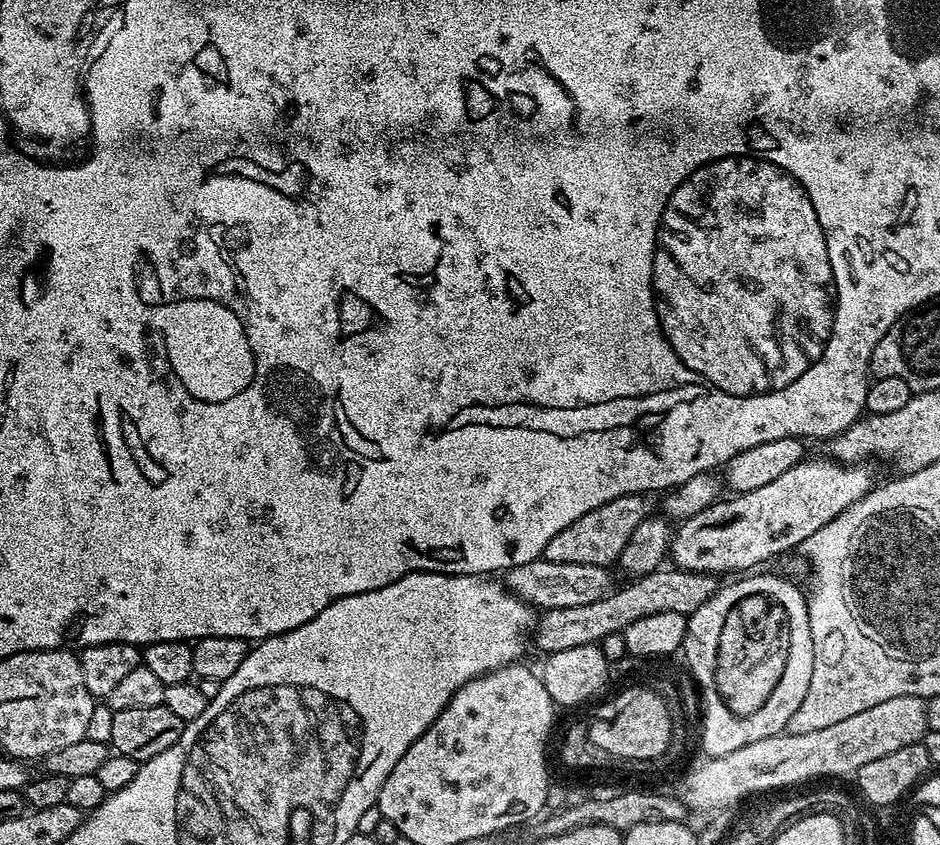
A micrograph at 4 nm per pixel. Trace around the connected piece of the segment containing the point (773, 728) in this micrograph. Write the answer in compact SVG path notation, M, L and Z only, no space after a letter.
M802 600L798 606L800 616L788 616L788 640L784 640L784 672L780 672L779 679L772 685L772 692L764 696L764 704L760 704L760 708L752 708L748 716L736 716L736 728L732 728L732 740L724 740L724 744L716 744L716 748L703 748L705 755L720 756L736 752L750 742L781 735L787 729L794 711L800 708L803 698L809 692L810 678L813 677L814 654L817 653L817 646L808 630L808 603Z

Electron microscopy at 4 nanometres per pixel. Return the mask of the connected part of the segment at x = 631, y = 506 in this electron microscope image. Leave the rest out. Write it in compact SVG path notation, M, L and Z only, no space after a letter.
M643 495L623 496L606 502L601 508L582 514L578 522L570 522L566 530L554 534L546 549L546 558L550 562L578 562L586 566L608 568L632 544L634 530L646 519Z

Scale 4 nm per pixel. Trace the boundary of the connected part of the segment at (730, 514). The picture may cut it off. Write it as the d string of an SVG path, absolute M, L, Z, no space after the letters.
M811 458L805 459L803 462L796 464L790 470L786 470L786 474L782 474L782 478L774 478L774 482L770 482L766 486L758 486L758 490L750 490L749 492L742 492L733 495L732 500L724 500L725 498L717 499L716 503L711 504L706 510L702 510L698 514L694 514L688 520L679 521L677 530L675 529L674 535L670 540L670 560L675 567L680 568L683 572L706 572L709 574L721 574L720 572L736 572L732 574L744 574L749 570L756 570L759 564L767 562L771 556L780 556L783 552L788 552L791 548L796 549L803 545L806 538L810 538L810 534L814 534L814 530L820 530L826 522L830 522L834 518L838 518L838 514L842 514L850 506L854 506L863 496L867 496L874 487L874 481L872 481L872 472L868 469L867 463L860 464L841 464L831 458L825 458L825 460L811 460Z

